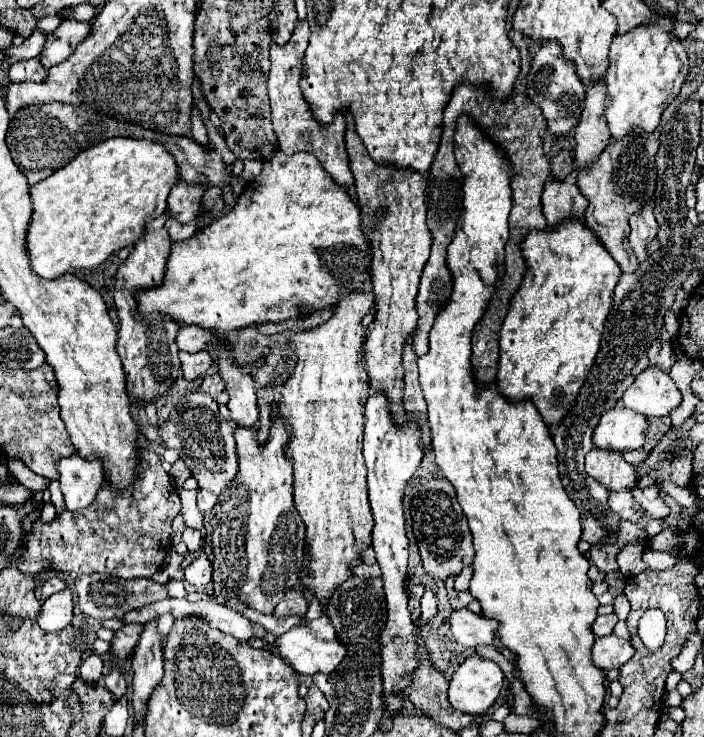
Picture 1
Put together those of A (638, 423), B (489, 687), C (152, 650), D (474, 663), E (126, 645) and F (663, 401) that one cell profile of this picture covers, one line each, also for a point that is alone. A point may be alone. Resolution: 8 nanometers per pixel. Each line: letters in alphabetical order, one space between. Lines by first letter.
A
B D
C
E
F

